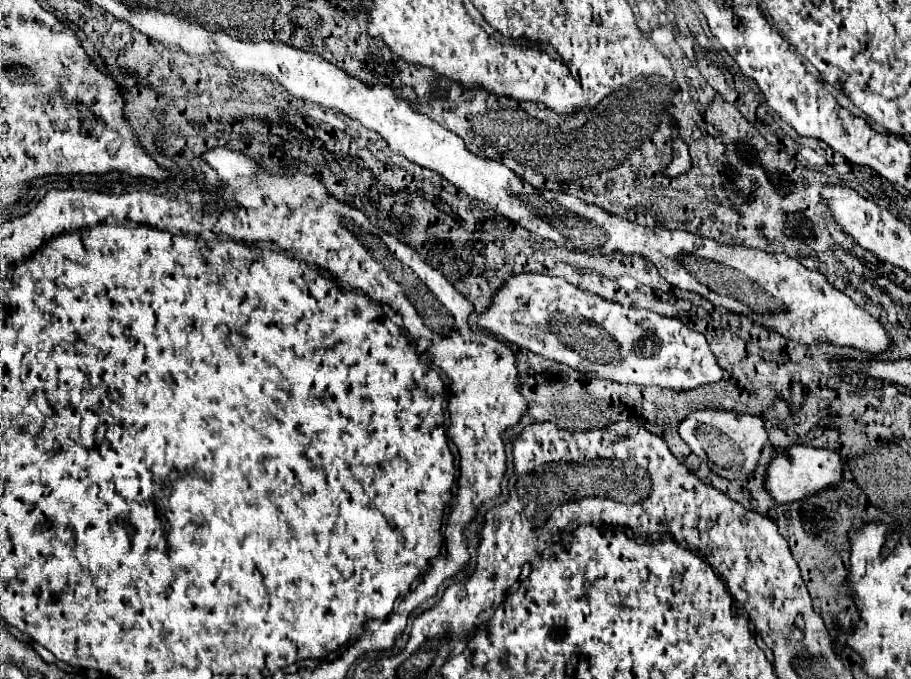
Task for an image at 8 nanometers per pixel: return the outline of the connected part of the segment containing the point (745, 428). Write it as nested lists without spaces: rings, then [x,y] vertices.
[[[695,410],[679,424],[679,434],[717,476],[727,480],[741,480],[753,476],[761,450],[769,442],[765,424],[759,416],[725,410]]]

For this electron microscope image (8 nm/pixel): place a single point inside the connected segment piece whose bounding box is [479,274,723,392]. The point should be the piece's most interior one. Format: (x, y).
(547, 316)

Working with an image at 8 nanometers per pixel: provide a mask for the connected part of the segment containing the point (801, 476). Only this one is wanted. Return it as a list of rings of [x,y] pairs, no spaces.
[[[793,446],[787,452],[779,452],[769,468],[767,468],[767,478],[765,478],[765,488],[769,494],[779,502],[799,502],[805,500],[807,496],[813,496],[827,486],[833,488],[843,480],[843,462],[841,456],[833,450],[823,450],[823,448],[811,448],[811,446]]]

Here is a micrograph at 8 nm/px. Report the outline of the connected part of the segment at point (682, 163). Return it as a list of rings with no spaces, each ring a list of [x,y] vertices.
[[[675,138],[673,140],[673,160],[663,170],[663,174],[669,176],[669,178],[675,178],[675,176],[687,172],[689,168],[691,168],[691,158],[689,158],[689,152],[687,152],[687,144],[681,138]]]

